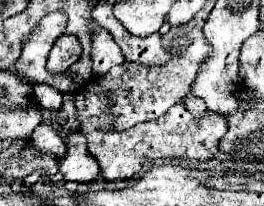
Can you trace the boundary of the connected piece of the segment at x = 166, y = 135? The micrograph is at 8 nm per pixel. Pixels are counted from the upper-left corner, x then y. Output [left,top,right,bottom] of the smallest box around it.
[75,78,227,182]

